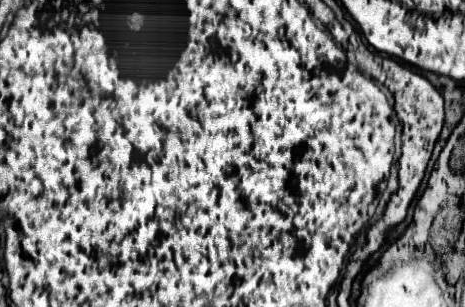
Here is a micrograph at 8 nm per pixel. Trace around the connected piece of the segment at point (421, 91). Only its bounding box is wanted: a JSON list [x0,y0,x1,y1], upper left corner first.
[349,56,445,264]

